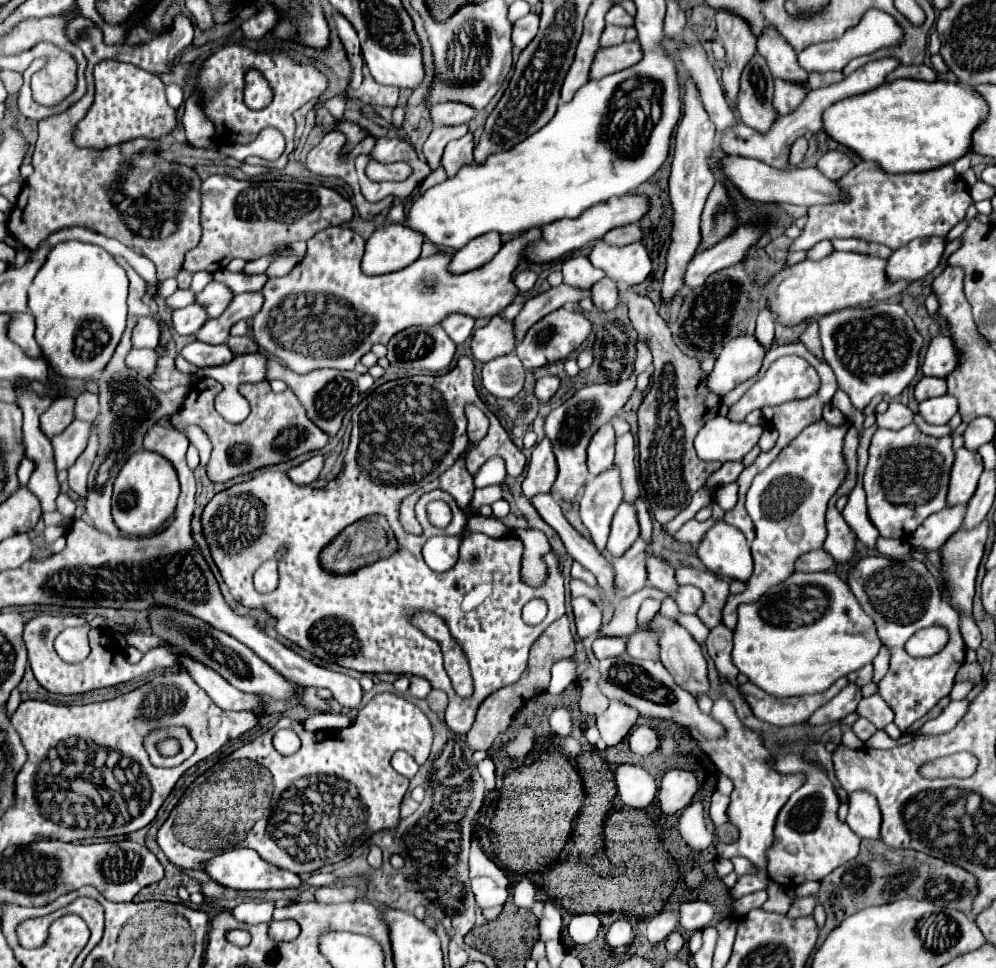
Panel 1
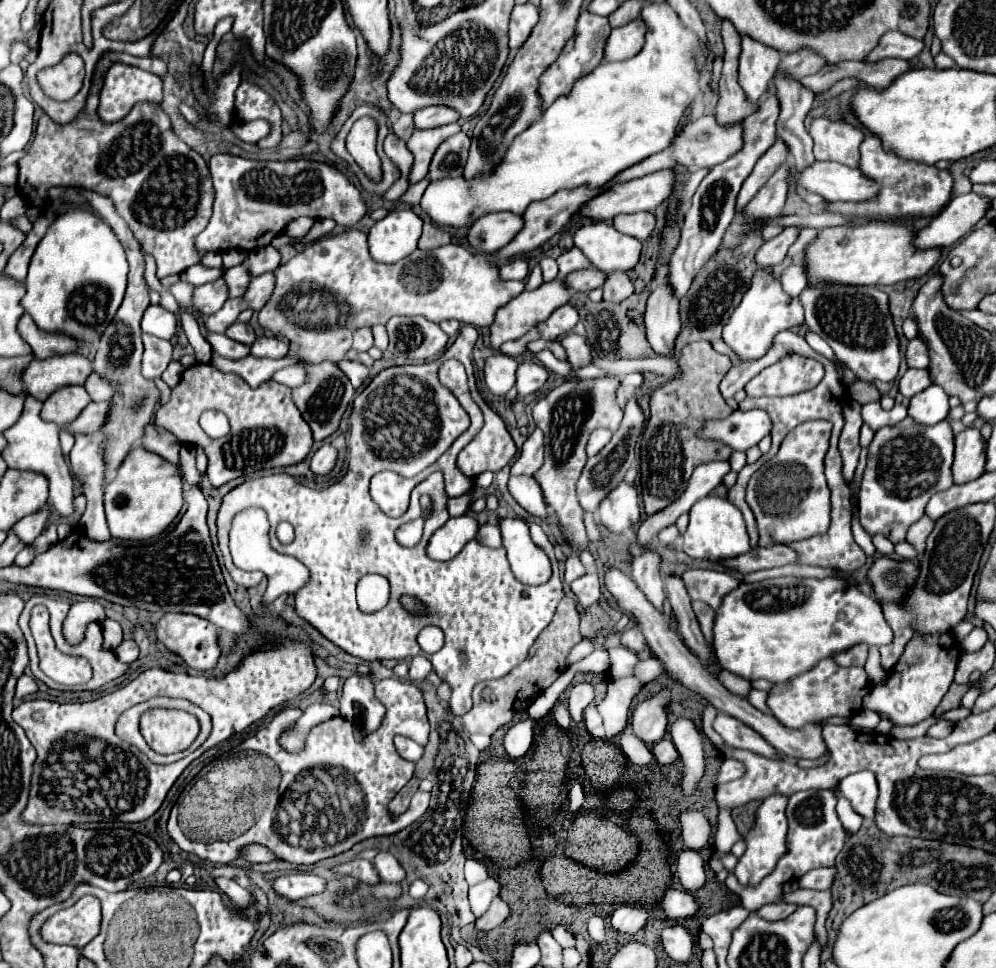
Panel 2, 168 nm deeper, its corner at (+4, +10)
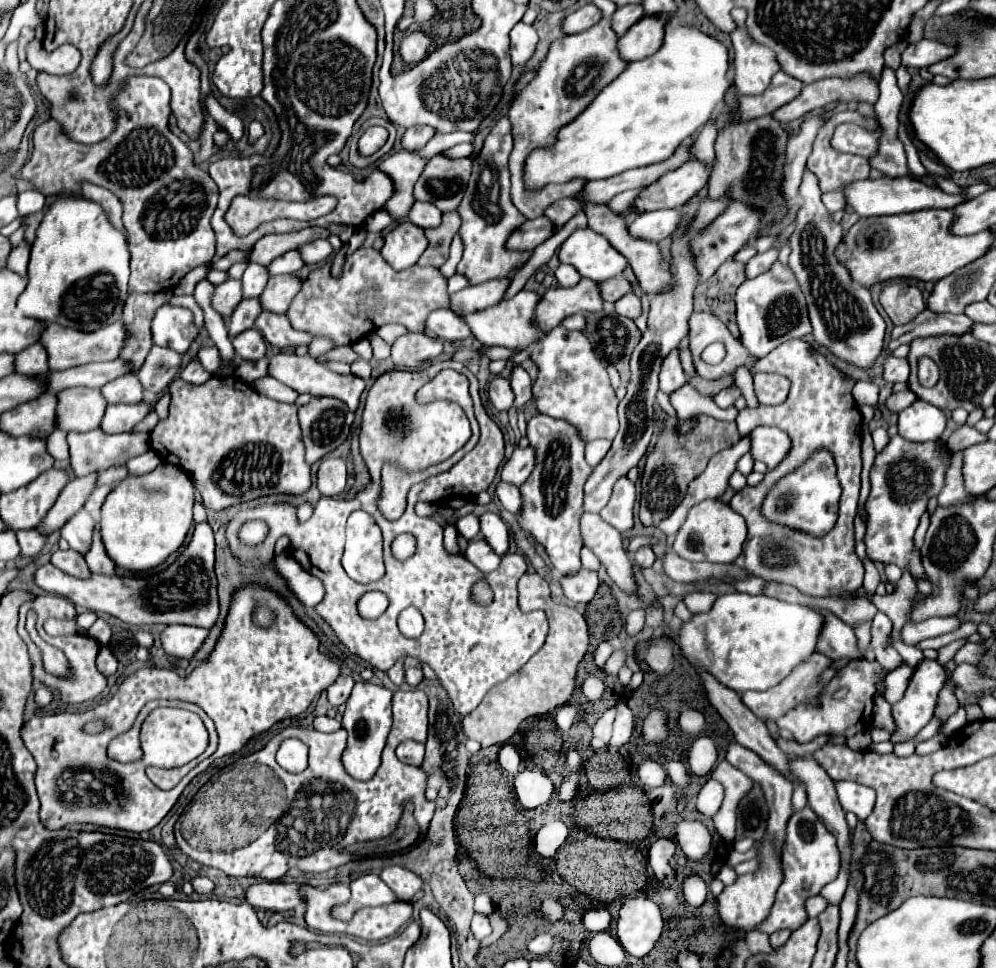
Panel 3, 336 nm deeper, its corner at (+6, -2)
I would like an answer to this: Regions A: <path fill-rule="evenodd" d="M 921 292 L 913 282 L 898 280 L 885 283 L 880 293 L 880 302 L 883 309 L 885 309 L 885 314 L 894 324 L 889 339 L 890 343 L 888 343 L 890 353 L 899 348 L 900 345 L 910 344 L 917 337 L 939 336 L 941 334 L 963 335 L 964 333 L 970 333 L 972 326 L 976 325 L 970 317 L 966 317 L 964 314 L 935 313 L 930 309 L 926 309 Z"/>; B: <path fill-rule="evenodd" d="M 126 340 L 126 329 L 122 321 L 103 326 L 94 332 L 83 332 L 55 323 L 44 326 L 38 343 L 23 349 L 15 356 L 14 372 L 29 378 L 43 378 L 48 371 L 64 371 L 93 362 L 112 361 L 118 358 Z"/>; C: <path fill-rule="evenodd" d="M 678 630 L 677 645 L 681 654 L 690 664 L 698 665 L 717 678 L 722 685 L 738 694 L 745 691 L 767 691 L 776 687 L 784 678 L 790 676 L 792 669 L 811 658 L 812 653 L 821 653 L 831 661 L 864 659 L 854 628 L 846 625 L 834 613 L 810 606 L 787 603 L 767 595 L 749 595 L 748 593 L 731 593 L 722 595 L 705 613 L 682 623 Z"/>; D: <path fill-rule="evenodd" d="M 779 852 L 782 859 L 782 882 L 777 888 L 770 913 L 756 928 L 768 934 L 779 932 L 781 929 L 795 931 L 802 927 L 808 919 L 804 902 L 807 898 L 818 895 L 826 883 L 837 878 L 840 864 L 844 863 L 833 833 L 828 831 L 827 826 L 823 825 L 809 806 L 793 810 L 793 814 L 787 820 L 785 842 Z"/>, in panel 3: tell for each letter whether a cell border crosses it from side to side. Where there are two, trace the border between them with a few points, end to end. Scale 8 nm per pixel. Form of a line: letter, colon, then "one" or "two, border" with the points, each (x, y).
A: two, border (924, 307), (911, 320), (894, 326)
B: two, border (38, 341), (46, 352), (49, 370)
C: two, border (814, 609), (823, 617), (823, 626), (818, 636), (818, 641), (815, 644), (816, 651)
D: one

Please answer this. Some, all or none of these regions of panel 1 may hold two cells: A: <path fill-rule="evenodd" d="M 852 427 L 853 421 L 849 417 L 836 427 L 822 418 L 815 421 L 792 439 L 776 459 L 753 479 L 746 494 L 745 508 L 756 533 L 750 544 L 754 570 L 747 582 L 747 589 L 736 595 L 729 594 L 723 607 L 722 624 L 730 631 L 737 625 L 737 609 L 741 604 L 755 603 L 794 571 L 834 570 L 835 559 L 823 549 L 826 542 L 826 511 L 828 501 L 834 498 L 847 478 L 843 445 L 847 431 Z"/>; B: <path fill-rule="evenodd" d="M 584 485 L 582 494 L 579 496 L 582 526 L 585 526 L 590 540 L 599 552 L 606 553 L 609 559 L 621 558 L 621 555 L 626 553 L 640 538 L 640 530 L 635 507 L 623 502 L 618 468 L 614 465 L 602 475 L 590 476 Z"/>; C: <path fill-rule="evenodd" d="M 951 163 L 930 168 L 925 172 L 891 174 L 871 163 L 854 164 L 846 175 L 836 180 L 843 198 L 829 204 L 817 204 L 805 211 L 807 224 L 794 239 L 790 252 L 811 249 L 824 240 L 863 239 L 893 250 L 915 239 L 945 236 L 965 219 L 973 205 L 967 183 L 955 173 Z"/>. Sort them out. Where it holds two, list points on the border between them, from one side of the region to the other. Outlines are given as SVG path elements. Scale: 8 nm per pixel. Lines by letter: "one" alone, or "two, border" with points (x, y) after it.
A: two, border (822, 548), (809, 550), (803, 554), (794, 563), (795, 570)
B: two, border (622, 501), (616, 508), (610, 522), (605, 552)
C: one

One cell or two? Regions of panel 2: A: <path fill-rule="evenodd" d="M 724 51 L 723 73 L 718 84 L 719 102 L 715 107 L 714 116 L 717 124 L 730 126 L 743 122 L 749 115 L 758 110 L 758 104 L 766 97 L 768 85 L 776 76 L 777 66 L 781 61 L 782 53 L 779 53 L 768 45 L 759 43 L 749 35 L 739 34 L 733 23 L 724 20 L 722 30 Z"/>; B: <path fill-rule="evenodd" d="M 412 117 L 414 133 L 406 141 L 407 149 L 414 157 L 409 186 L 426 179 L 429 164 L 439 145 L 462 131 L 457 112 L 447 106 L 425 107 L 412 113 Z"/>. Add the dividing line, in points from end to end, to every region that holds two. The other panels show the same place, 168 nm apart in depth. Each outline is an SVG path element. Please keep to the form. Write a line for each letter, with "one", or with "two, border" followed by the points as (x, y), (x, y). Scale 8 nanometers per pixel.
A: two, border (741, 34), (737, 82), (746, 96), (753, 102), (756, 101), (758, 103)
B: two, border (459, 121), (449, 122), (434, 128), (414, 130)

